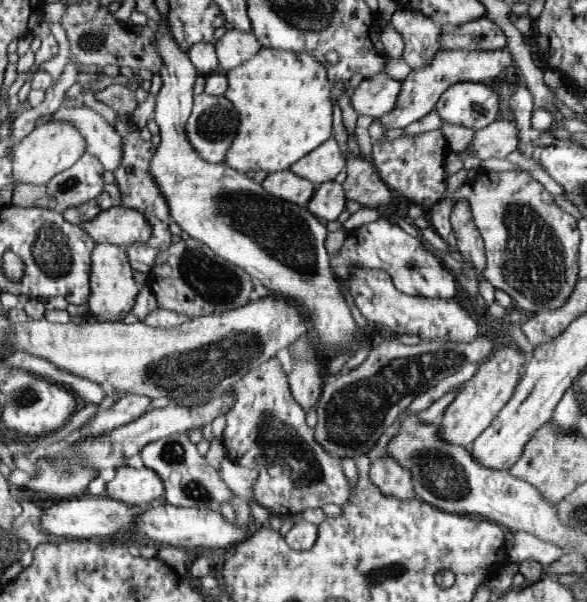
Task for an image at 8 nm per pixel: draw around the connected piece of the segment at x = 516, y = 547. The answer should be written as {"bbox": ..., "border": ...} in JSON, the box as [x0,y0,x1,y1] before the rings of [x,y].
{"bbox":[505,531,565,566],"border":[[[515,531],[507,537],[505,550],[507,550],[507,556],[512,562],[520,563],[523,560],[535,560],[535,562],[547,566],[559,560],[565,552],[561,547],[541,540],[525,531]]]}

